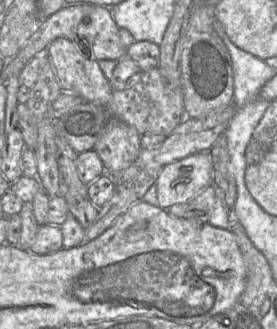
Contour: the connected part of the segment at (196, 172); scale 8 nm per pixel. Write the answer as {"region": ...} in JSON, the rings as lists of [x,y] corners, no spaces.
{"region":[[[198,152],[163,166],[157,180],[158,206],[167,210],[174,204],[185,203],[212,183],[213,165],[209,152]]]}

